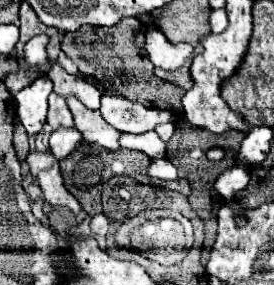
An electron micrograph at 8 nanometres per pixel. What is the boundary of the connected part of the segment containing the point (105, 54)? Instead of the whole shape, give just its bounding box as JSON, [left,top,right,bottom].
[62,17,194,111]

